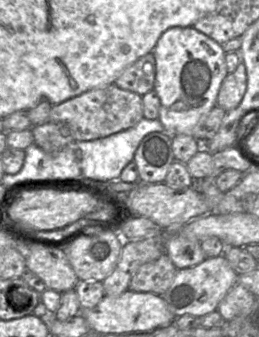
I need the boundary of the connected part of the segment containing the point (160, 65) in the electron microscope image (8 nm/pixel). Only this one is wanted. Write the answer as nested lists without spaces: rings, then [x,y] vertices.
[[[171,27],[158,39],[153,55],[155,81],[153,90],[160,100],[159,121],[168,134],[191,135],[196,124],[215,105],[220,86],[227,76],[225,51],[215,40],[194,27]]]

